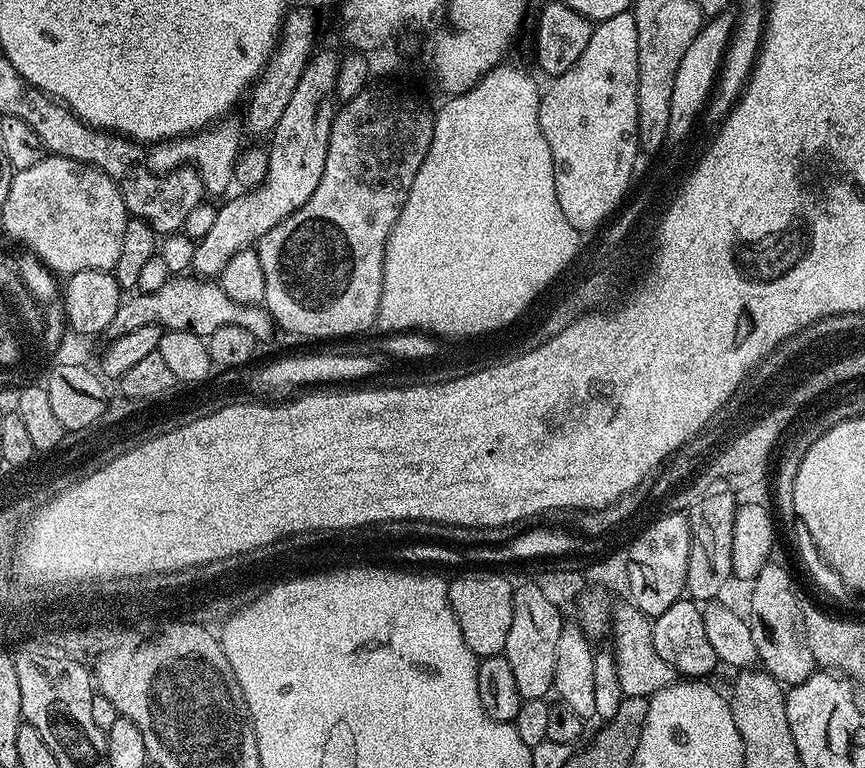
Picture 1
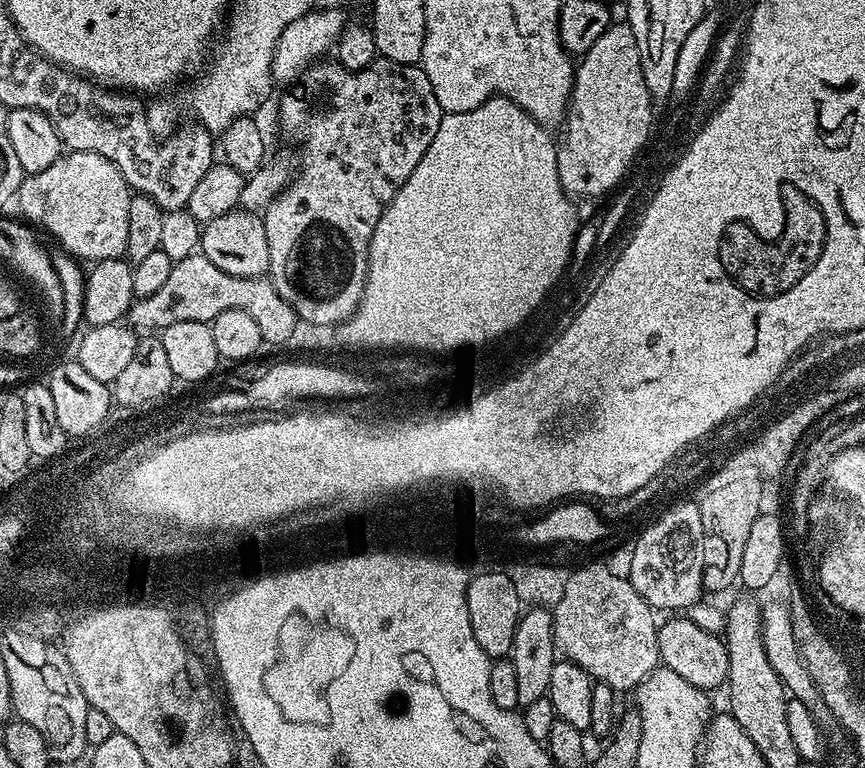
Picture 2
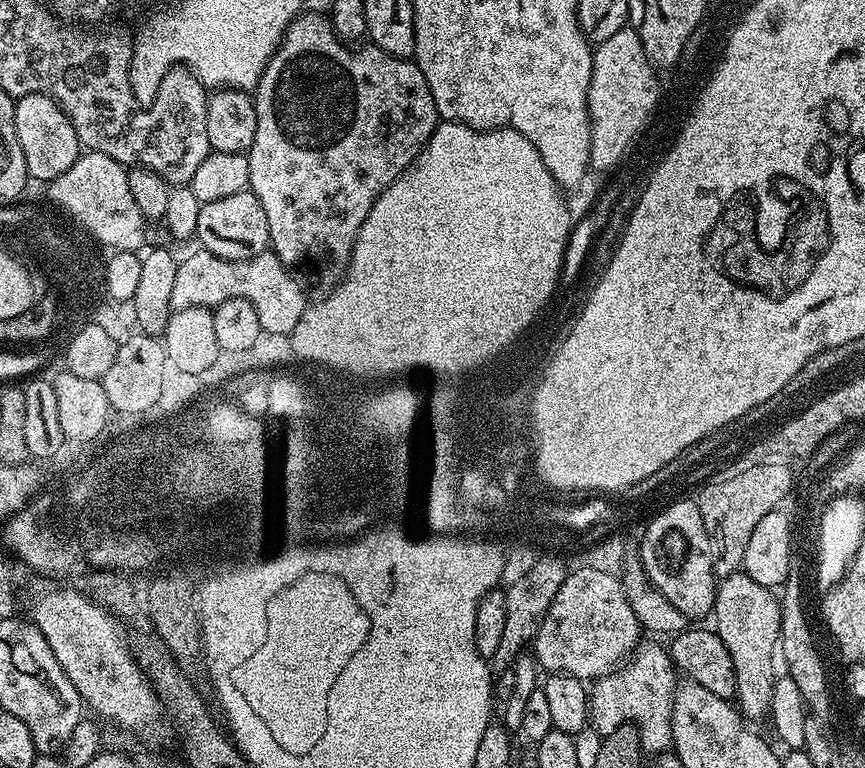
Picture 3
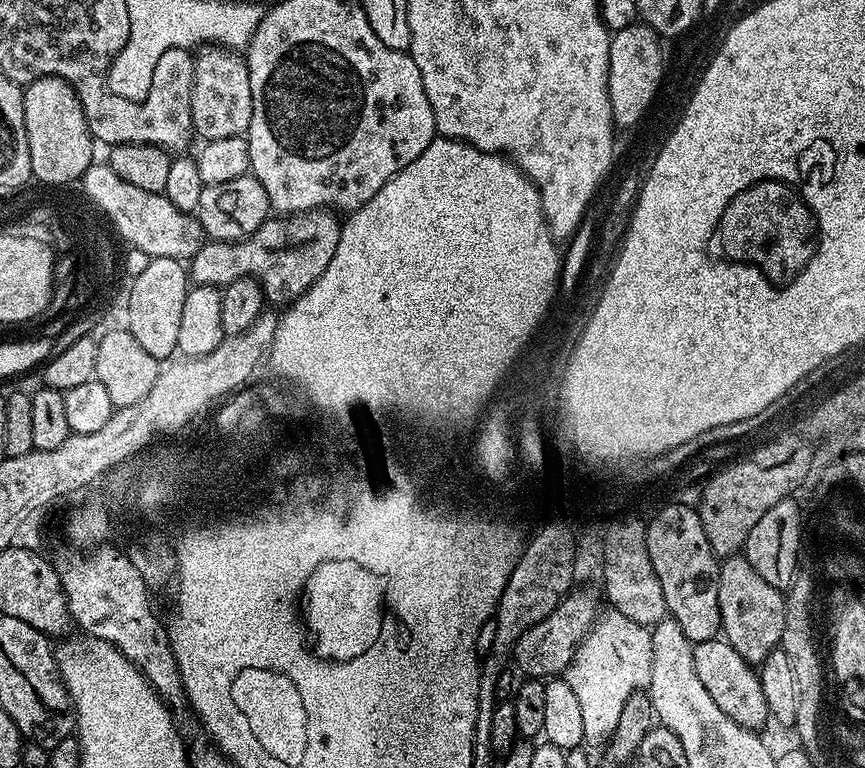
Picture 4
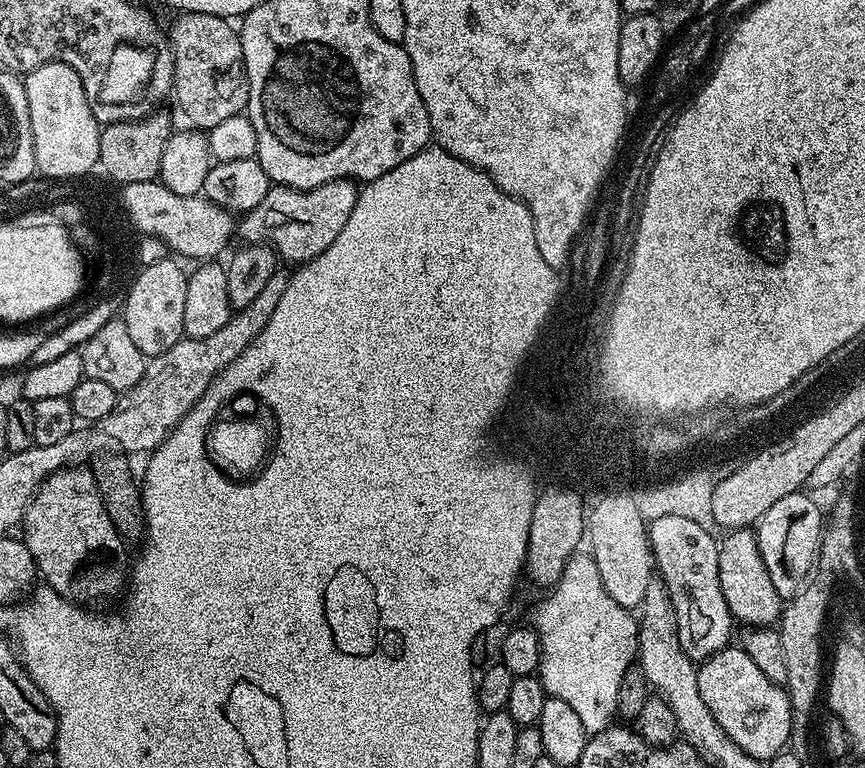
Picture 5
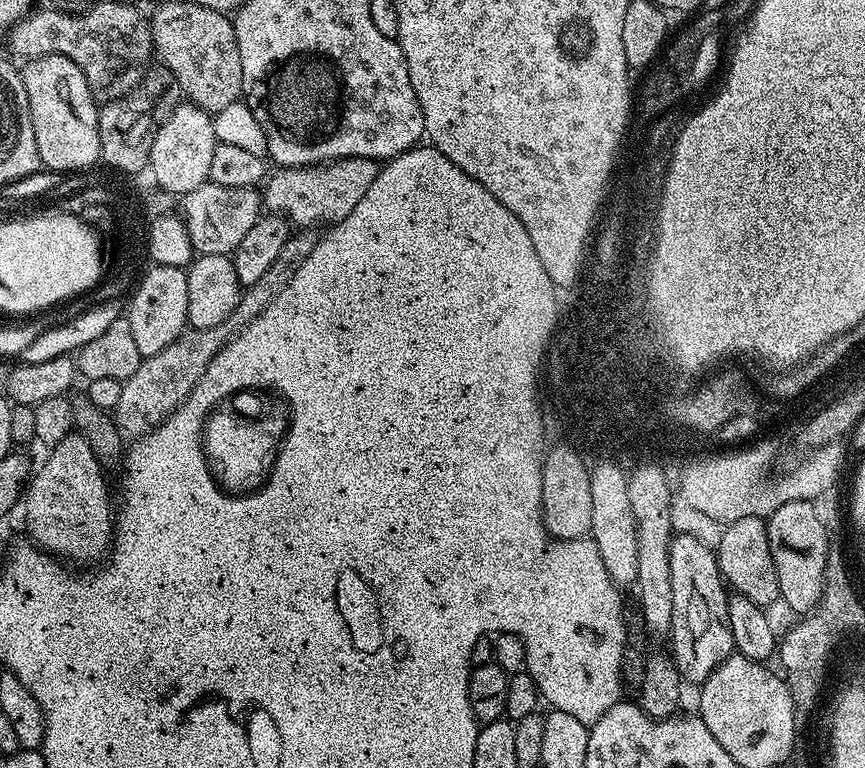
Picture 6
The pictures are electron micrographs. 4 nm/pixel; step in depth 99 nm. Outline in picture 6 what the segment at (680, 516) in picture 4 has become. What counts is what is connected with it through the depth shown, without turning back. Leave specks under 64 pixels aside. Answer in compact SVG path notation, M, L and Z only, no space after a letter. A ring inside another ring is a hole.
M673 535L669 546L670 581L673 586L671 659L680 671L681 681L703 685L723 660L733 655L732 635L728 625L726 581L720 574L716 553L690 536Z

